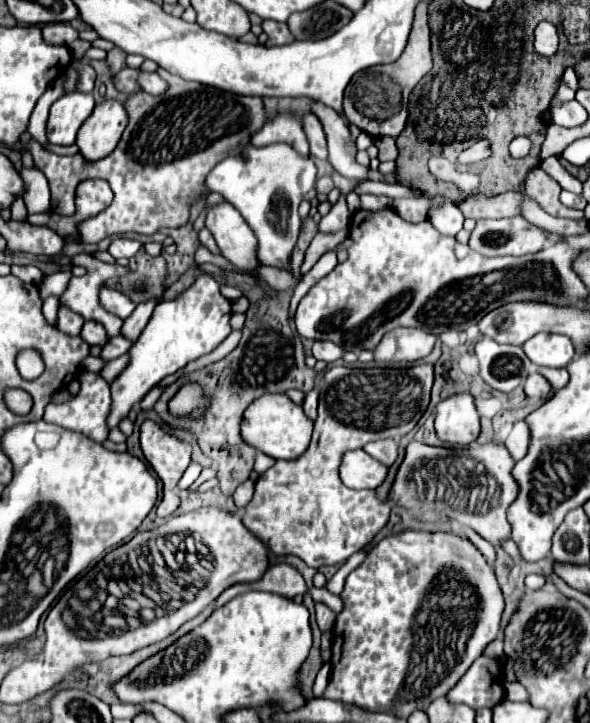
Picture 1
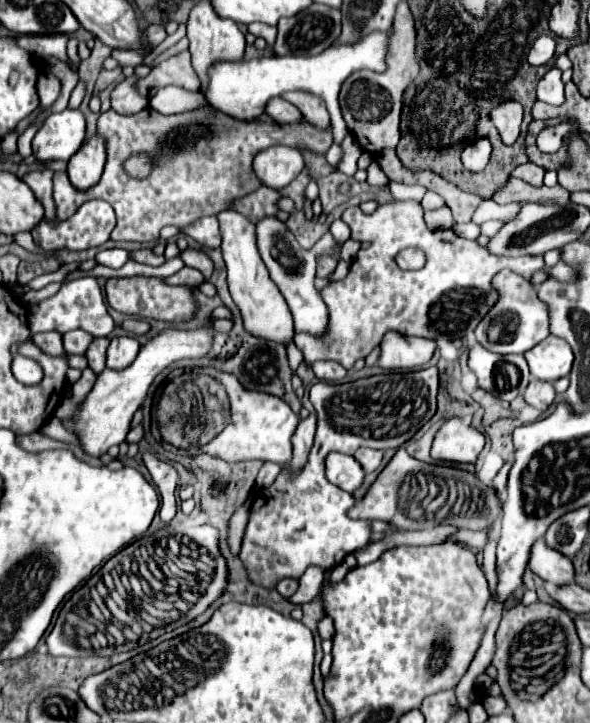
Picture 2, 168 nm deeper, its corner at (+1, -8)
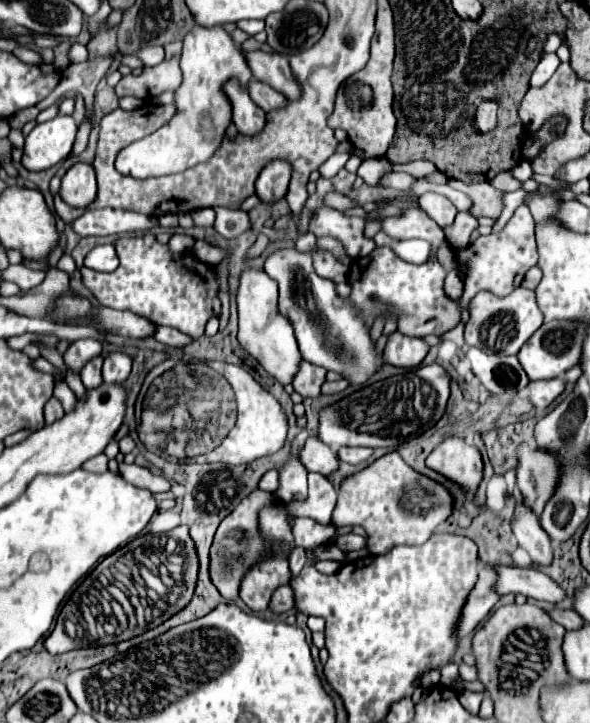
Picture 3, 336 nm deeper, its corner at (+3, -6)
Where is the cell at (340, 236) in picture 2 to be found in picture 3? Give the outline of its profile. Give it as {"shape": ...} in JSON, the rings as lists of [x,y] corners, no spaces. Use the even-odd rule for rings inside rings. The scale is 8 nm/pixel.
{"shape":[[[331,207],[315,209],[309,221],[309,231],[315,237],[337,239],[343,245],[345,253],[354,259],[367,256],[376,248],[373,239],[363,235],[363,229],[365,229],[365,219],[347,217]]]}

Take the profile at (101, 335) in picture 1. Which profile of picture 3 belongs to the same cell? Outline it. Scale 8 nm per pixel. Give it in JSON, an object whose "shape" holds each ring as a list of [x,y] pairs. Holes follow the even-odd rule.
{"shape":[[[95,357],[93,361],[89,361],[89,363],[83,367],[83,371],[81,371],[81,381],[83,381],[83,385],[85,385],[87,389],[99,387],[99,383],[103,383],[103,381],[101,381],[101,365],[103,365],[103,357]]]}

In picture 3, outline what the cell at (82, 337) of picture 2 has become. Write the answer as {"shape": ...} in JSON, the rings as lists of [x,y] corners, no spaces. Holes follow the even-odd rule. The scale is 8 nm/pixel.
{"shape":[[[81,339],[81,341],[73,341],[67,349],[67,353],[63,355],[65,365],[73,371],[79,373],[81,367],[85,367],[91,359],[101,355],[101,343],[95,339]]]}

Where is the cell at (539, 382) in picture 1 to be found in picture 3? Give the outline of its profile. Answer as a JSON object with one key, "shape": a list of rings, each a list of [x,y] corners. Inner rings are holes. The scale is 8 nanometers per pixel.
{"shape":[[[563,379],[531,381],[529,389],[531,389],[531,403],[543,411],[565,391],[565,381]]]}

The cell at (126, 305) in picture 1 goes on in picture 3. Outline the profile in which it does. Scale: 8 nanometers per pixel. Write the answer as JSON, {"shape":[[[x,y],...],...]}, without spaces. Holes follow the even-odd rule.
{"shape":[[[157,327],[157,333],[155,333],[155,339],[169,345],[169,347],[185,347],[189,345],[193,339],[177,329],[171,329],[171,327]]]}

